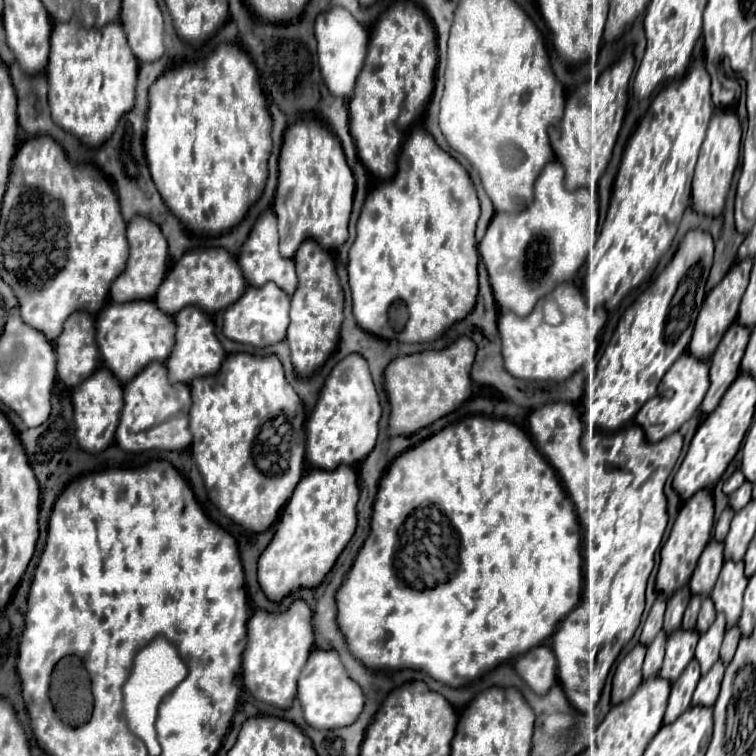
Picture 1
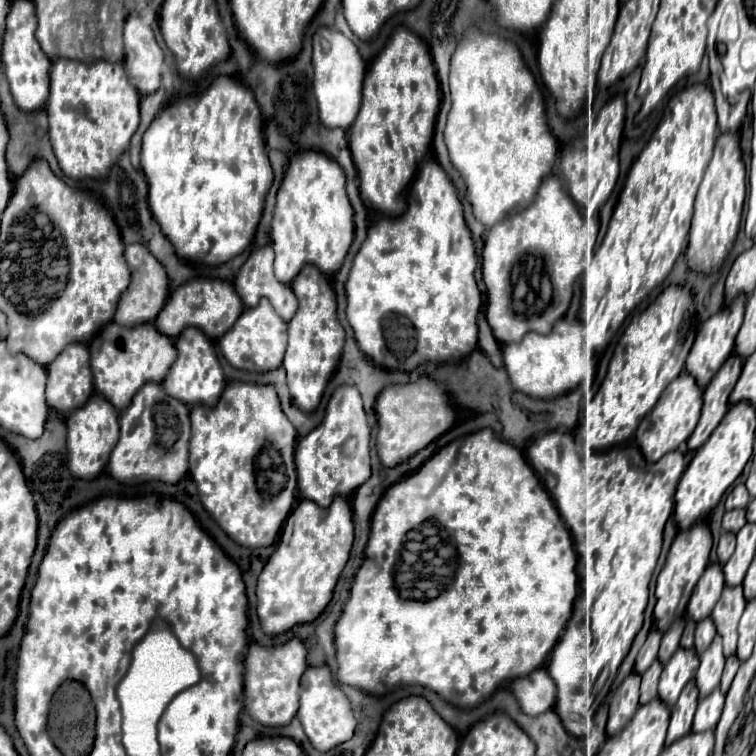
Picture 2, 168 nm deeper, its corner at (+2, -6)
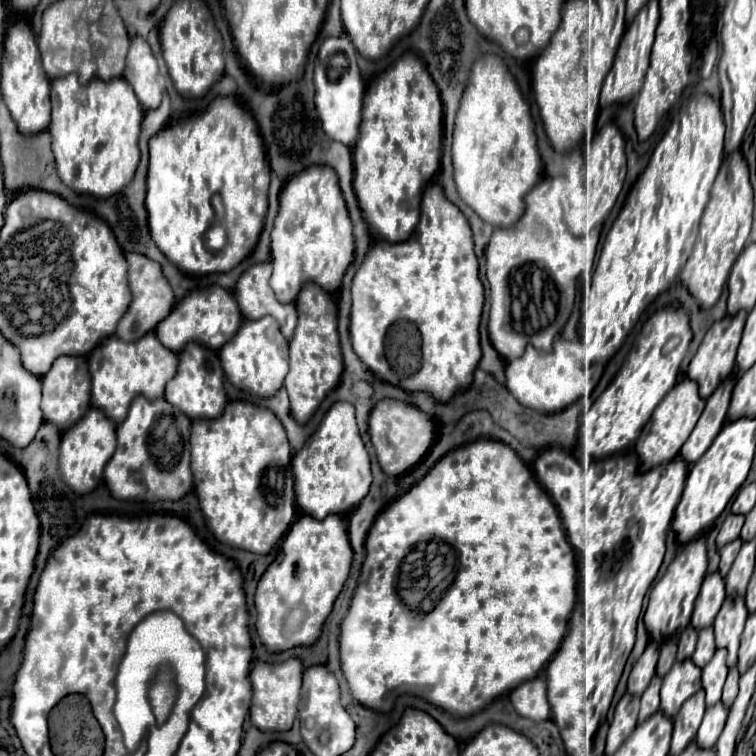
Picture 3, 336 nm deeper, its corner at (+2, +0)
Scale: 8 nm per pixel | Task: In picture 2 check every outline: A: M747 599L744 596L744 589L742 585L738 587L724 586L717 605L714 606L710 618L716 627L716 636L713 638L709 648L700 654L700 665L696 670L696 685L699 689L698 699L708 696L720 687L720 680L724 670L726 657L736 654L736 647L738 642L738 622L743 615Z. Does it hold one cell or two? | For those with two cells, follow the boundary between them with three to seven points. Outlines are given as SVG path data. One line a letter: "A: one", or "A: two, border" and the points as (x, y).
A: two, border (716, 633), (720, 635), (721, 649), (725, 657)

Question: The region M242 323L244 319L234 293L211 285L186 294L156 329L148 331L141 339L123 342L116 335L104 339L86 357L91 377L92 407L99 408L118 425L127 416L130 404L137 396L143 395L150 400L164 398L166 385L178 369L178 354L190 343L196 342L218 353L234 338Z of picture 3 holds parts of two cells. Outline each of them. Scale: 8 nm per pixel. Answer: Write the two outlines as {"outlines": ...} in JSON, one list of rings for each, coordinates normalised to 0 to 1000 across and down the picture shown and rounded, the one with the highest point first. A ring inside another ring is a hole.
{"outlines":[[[[279,377],[246,389],[245,394],[233,401],[226,414],[210,426],[204,442],[216,458],[231,468],[241,467],[255,452],[288,467],[294,458],[310,447],[320,427],[323,422],[310,388],[296,384],[295,380]]],[[[196,438],[179,452],[163,452],[148,443],[114,475],[120,499],[120,536],[136,544],[153,562],[163,558],[181,524],[189,522],[198,529],[217,526],[220,509],[231,499],[237,481],[235,468],[216,458],[204,438]]]]}

